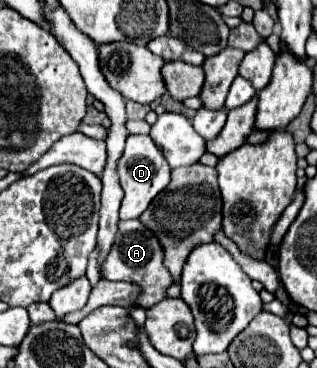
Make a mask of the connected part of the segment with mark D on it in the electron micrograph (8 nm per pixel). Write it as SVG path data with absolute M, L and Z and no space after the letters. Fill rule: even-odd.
M129 136L125 150L117 160L117 174L125 192L125 198L121 202L121 220L139 218L147 210L151 200L169 184L169 172L171 168L151 136Z

